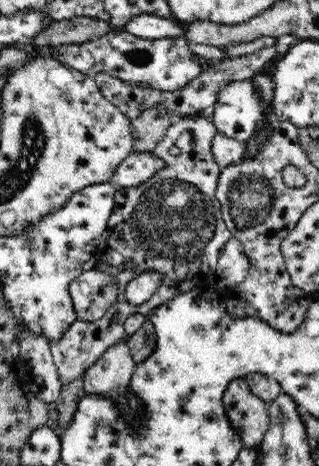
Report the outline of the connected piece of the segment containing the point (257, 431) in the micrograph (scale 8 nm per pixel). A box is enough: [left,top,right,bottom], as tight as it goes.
[223,378,268,447]

